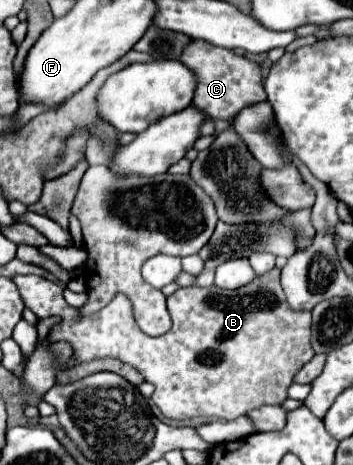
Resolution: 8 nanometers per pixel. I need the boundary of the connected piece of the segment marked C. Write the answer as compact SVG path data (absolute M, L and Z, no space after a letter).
M192 41L188 49L184 49L184 57L180 61L194 73L196 91L192 105L200 111L208 113L212 119L234 119L244 107L266 101L266 93L262 87L262 67L242 55L236 55L230 49L208 45L208 41Z

